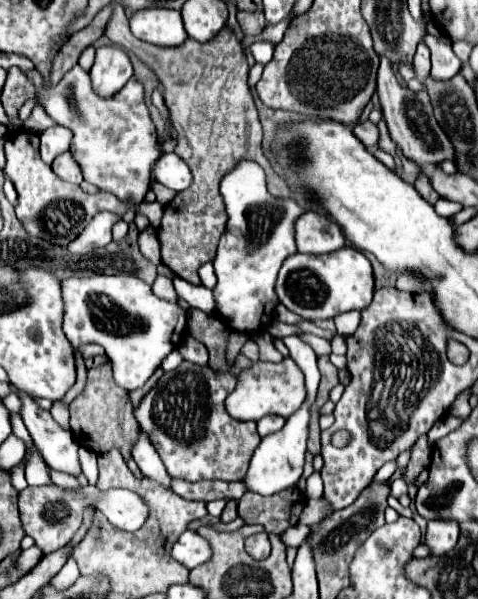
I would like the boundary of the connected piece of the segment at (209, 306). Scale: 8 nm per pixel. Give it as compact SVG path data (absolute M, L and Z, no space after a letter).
M175 277L175 279L173 279L173 285L175 285L177 295L179 295L189 307L201 309L201 311L205 311L205 313L215 313L215 299L213 299L211 289L207 289L207 287L203 287L203 285L191 285L191 283L183 281L181 277Z

